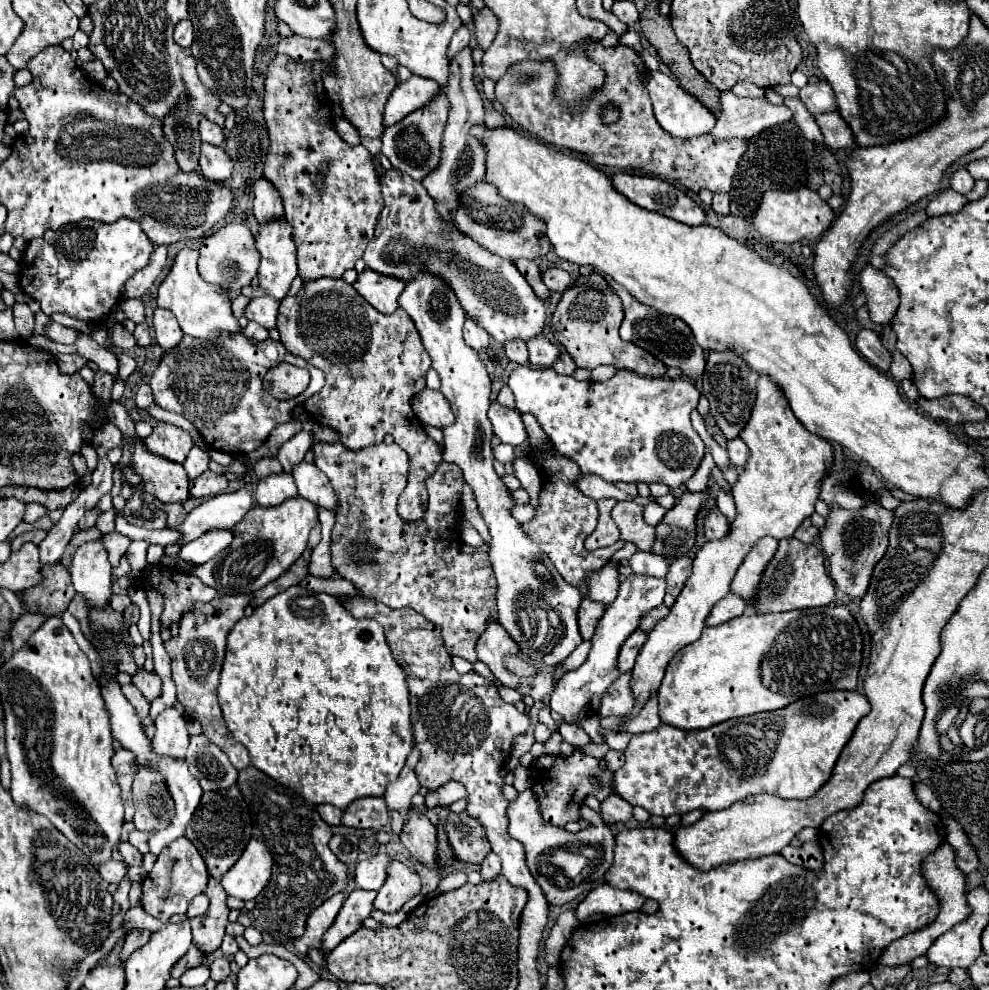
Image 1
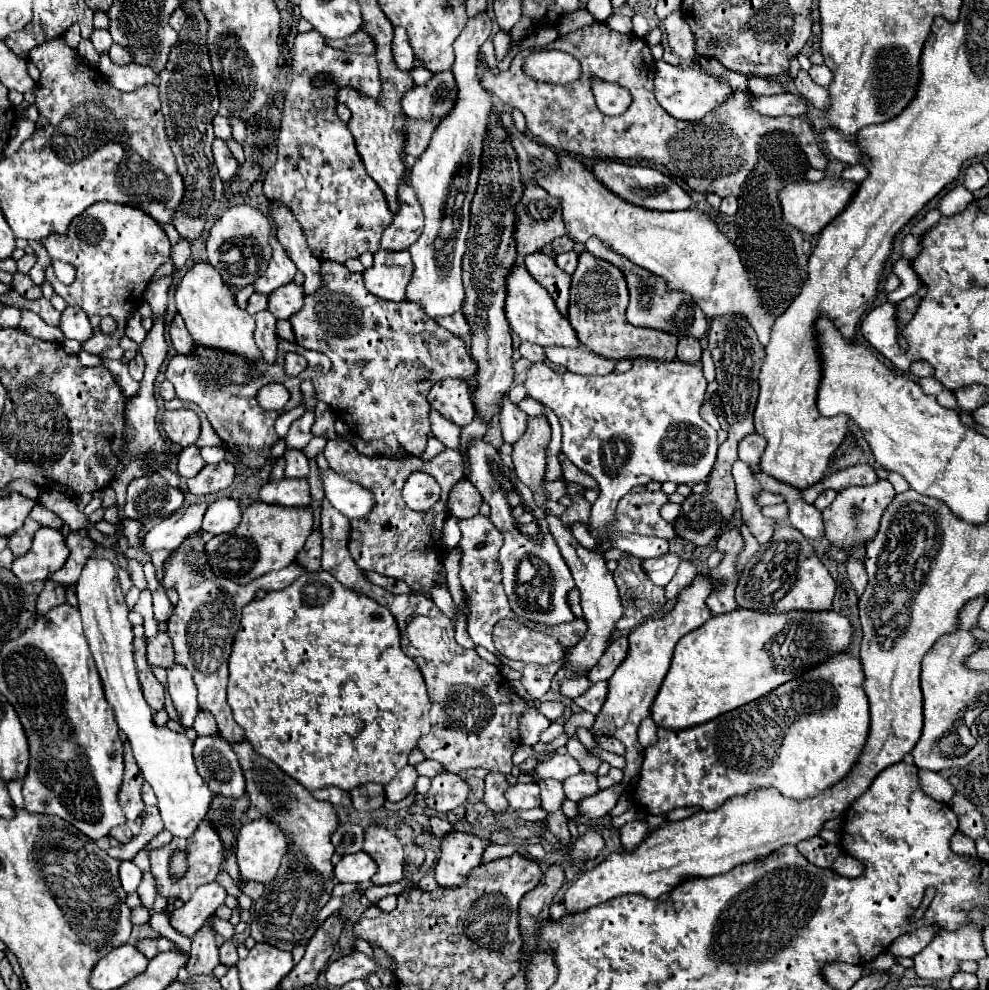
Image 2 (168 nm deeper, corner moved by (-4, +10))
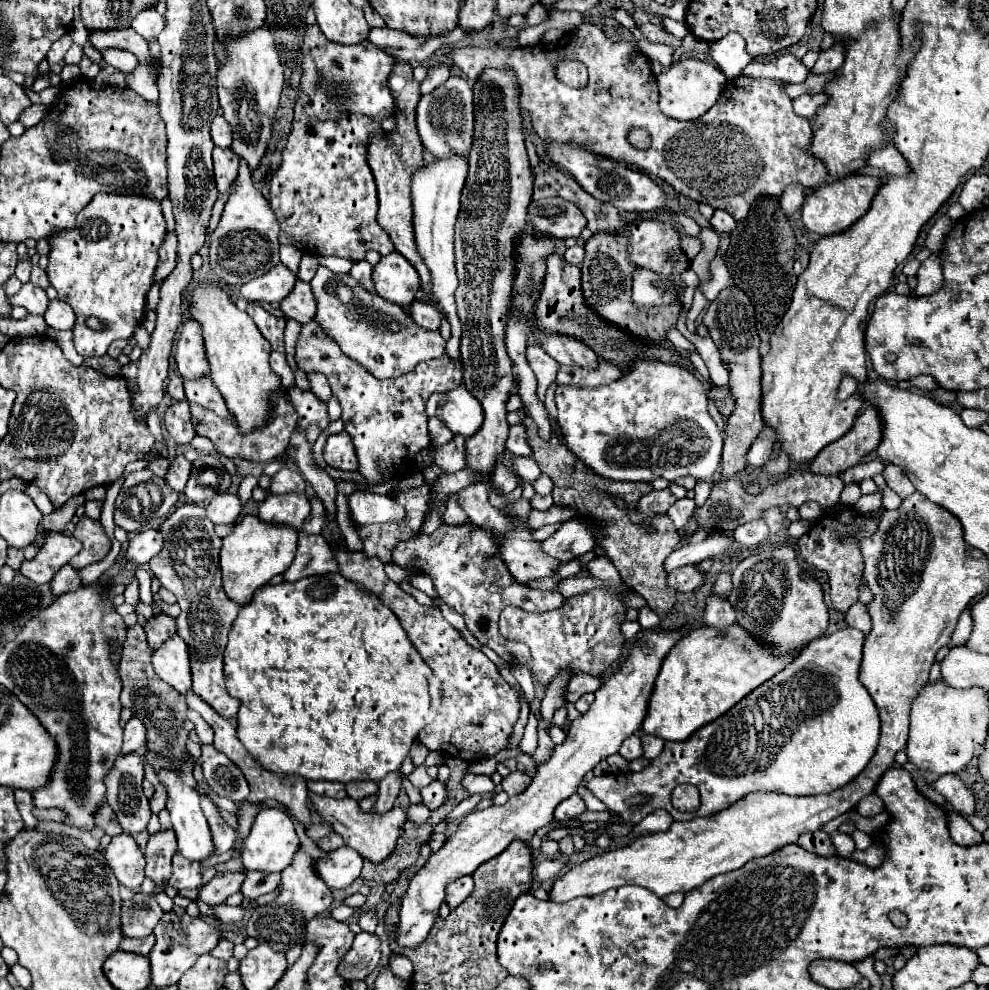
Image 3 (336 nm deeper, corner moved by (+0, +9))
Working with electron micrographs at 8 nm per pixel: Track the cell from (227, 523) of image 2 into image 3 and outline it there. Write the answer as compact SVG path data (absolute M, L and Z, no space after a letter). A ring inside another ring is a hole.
M220 493L208 503L206 517L214 525L232 525L240 517L240 511L242 511L242 503L240 503L238 495Z

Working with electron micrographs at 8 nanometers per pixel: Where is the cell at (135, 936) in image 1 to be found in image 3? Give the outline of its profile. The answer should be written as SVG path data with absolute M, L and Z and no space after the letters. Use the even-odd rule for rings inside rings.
M160 831L154 837L148 839L146 845L146 877L150 877L156 885L162 887L162 883L168 883L170 879L170 861L176 853L176 835L170 831Z

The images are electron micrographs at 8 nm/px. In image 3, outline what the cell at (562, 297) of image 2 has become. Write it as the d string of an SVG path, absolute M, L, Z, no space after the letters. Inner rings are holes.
M554 253L546 257L546 275L542 281L540 297L536 301L536 317L540 319L540 323L544 323L544 327L548 327L548 331L566 333L576 339L584 339L592 347L592 351L596 351L600 357L604 357L608 361L632 361L636 357L644 357L644 359L656 357L662 363L672 363L672 365L688 367L690 371L694 371L690 361L682 359L676 349L670 349L664 345L644 345L638 339L632 339L630 335L616 331L616 327L608 327L608 323L602 323L602 327L600 327L600 321L596 321L596 315L592 315L584 307L584 299L580 295L580 269L572 267L568 263L564 269L564 259Z

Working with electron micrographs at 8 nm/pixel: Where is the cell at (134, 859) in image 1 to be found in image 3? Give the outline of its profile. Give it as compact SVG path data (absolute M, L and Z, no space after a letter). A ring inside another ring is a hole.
M108 805L102 807L100 815L96 815L96 825L102 827L102 829L106 831L106 835L110 835L110 837L116 837L116 835L122 833L122 827L120 827L118 819L116 819L114 811L112 811Z

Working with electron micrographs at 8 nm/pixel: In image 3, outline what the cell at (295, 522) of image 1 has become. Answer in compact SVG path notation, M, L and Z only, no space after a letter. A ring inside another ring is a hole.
M256 515L242 517L234 525L234 529L222 539L220 569L222 569L222 583L226 595L240 605L248 603L248 599L258 587L262 587L272 577L284 573L290 567L296 553L296 541L298 541L298 531L288 525L264 523Z

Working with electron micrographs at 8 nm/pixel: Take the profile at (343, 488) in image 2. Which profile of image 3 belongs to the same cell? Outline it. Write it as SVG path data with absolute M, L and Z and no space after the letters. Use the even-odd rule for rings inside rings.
M354 491L352 495L346 495L348 501L348 513L350 519L356 525L368 525L368 523L386 523L386 521L400 521L404 519L404 509L396 507L390 497L376 495L368 491Z

